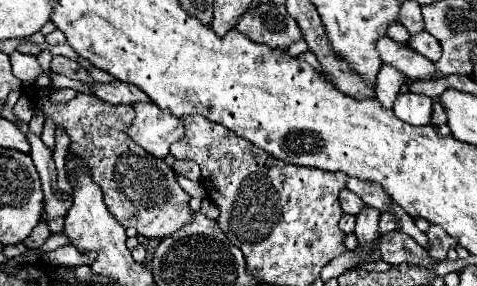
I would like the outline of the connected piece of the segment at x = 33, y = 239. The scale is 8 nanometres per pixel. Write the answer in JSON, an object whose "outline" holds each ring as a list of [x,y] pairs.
{"outline":[[[41,220],[41,222],[37,224],[37,228],[33,228],[33,232],[31,232],[23,242],[25,242],[27,248],[37,250],[37,248],[41,248],[41,244],[45,242],[45,238],[47,238],[49,234],[51,234],[51,232],[49,232],[49,228],[47,228],[47,222]]]}

